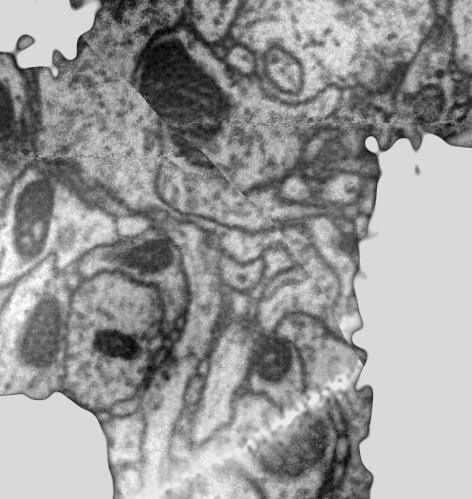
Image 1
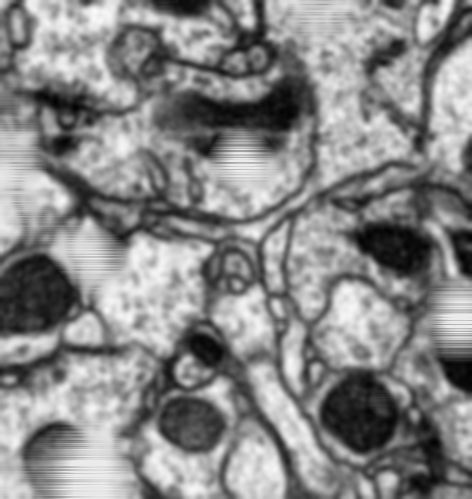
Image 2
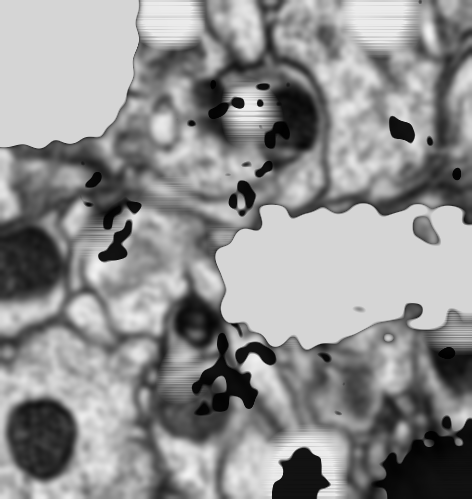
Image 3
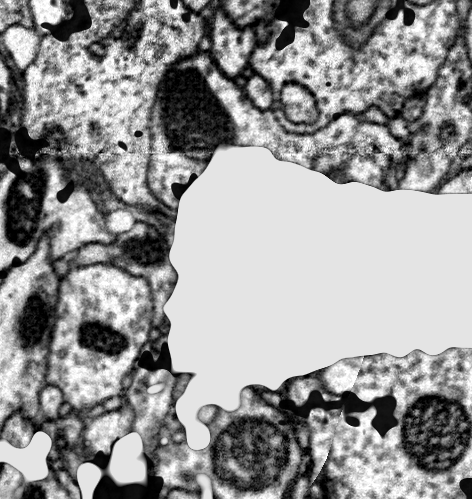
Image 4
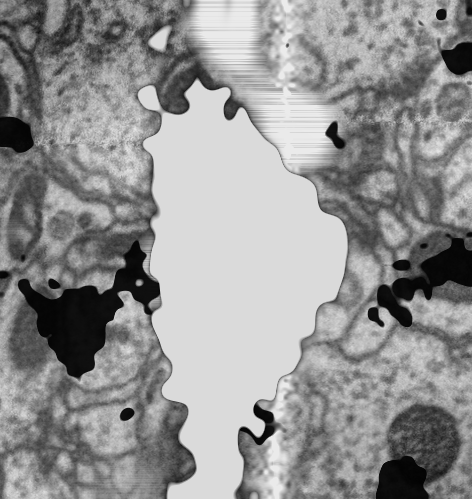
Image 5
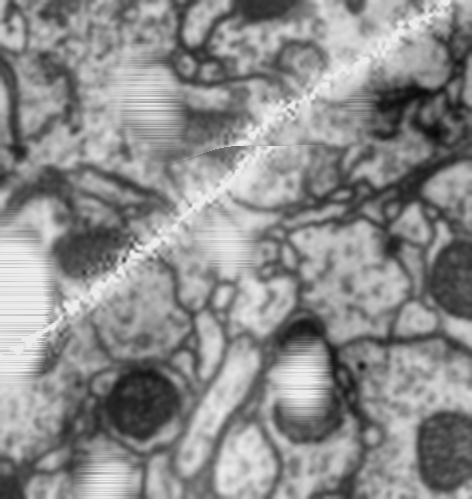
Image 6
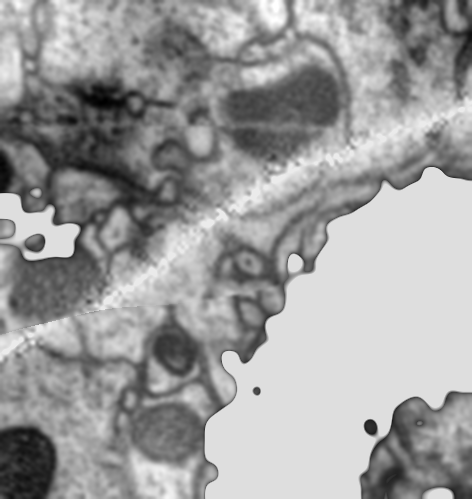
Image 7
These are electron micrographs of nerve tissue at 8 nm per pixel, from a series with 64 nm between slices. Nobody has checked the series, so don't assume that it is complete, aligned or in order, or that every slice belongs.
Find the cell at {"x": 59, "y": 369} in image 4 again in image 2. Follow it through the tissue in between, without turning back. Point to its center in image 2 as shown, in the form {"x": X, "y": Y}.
{"x": 361, "y": 330}

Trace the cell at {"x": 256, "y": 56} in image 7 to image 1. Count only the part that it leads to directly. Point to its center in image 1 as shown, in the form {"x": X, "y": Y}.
{"x": 241, "y": 58}

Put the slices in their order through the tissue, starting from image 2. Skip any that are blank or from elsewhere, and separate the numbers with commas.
2, 6, 7, 3, 5, 1, 4

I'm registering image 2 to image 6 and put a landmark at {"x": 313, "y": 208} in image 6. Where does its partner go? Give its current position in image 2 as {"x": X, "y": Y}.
{"x": 189, "y": 219}

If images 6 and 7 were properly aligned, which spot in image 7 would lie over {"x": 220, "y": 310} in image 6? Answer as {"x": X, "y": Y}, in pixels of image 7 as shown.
{"x": 253, "y": 328}

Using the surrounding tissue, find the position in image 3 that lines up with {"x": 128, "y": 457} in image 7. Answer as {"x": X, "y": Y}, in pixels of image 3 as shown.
{"x": 149, "y": 431}

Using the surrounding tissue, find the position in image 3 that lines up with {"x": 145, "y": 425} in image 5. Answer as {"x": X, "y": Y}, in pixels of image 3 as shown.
{"x": 318, "y": 395}

